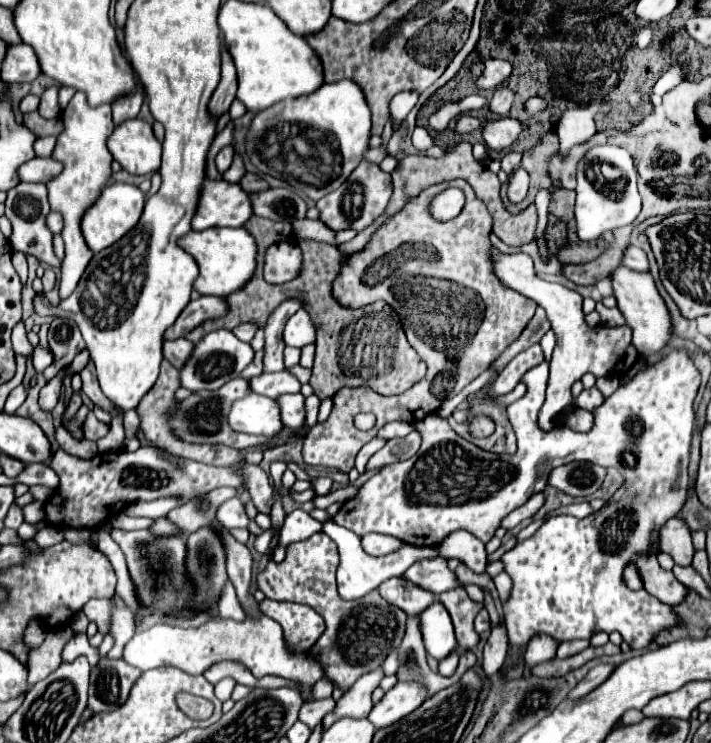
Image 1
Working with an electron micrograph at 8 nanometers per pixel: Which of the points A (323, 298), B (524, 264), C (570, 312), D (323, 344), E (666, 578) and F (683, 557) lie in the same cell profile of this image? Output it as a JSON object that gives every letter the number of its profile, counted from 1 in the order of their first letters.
{"A":1,"B":2,"C":2,"D":1,"E":3,"F":4}

